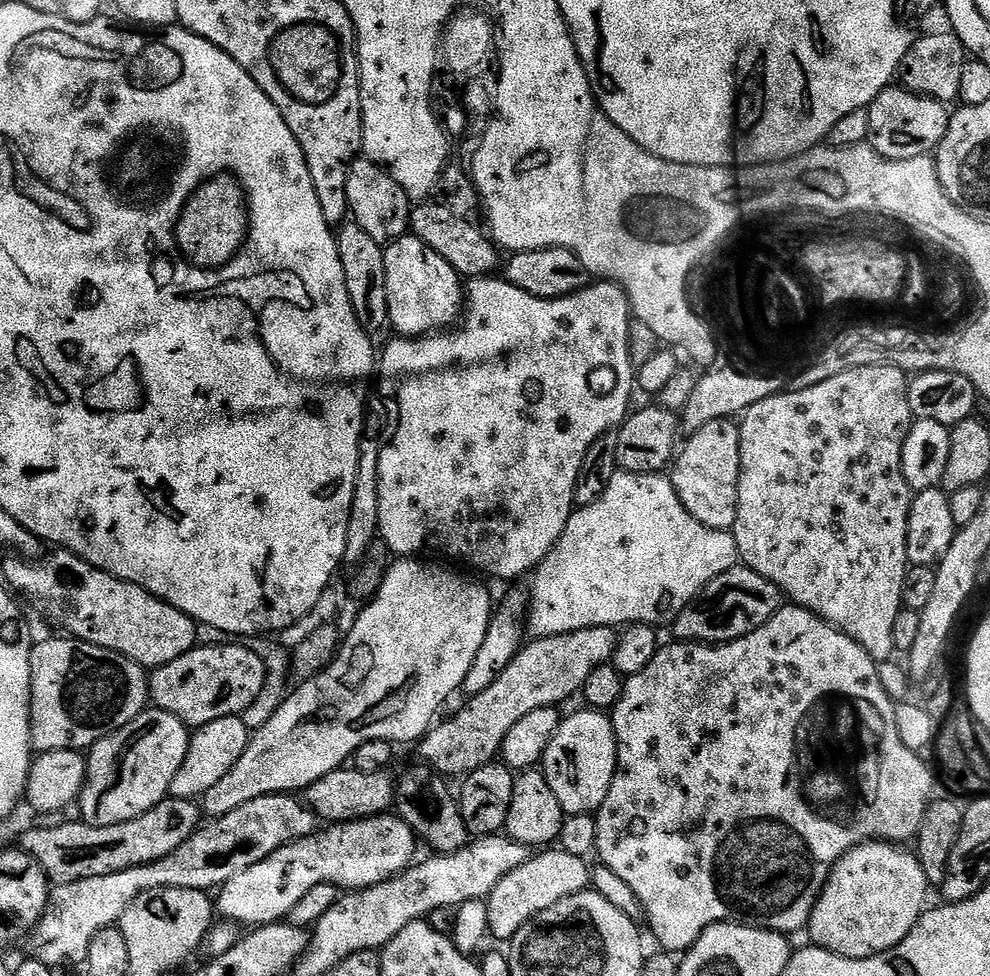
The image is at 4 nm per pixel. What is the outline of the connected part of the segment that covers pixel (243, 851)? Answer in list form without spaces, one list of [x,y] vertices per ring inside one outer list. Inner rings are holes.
[[[292,794],[254,798],[238,806],[238,810],[230,810],[230,814],[197,828],[186,843],[160,863],[145,865],[140,872],[143,887],[219,889],[220,885],[234,878],[234,874],[242,874],[279,848],[312,835],[318,828],[316,816],[317,813],[303,799]]]

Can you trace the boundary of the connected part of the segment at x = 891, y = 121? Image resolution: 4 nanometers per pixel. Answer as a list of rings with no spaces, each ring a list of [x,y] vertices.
[[[889,86],[868,105],[867,116],[867,143],[887,160],[902,160],[929,155],[939,148],[942,138],[948,133],[950,108],[947,103],[933,100],[931,96],[918,96],[903,86]]]

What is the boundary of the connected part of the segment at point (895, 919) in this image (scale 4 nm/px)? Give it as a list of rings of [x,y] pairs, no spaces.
[[[865,842],[863,844],[857,844],[855,848],[849,850],[844,856],[840,858],[840,861],[834,865],[831,874],[828,876],[828,882],[825,884],[823,890],[820,891],[820,896],[816,900],[816,908],[812,911],[812,917],[808,919],[808,926],[806,929],[807,935],[812,935],[811,943],[817,948],[824,948],[828,952],[833,952],[839,956],[845,956],[851,960],[865,960],[871,956],[882,956],[885,952],[889,952],[890,949],[896,948],[902,943],[903,940],[910,934],[910,930],[916,925],[918,921],[925,915],[926,908],[924,909],[924,903],[928,900],[928,891],[930,891],[930,885],[926,878],[926,874],[923,873],[923,868],[920,865],[919,858],[915,851],[910,850],[907,852],[907,847],[897,846],[895,843],[889,842]]]

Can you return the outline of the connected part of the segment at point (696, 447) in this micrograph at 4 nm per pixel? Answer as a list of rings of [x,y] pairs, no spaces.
[[[730,418],[708,422],[691,433],[687,440],[683,445],[684,455],[680,454],[672,466],[674,472],[670,477],[675,490],[686,510],[700,523],[718,530],[731,529],[736,523],[737,514],[739,425]]]

